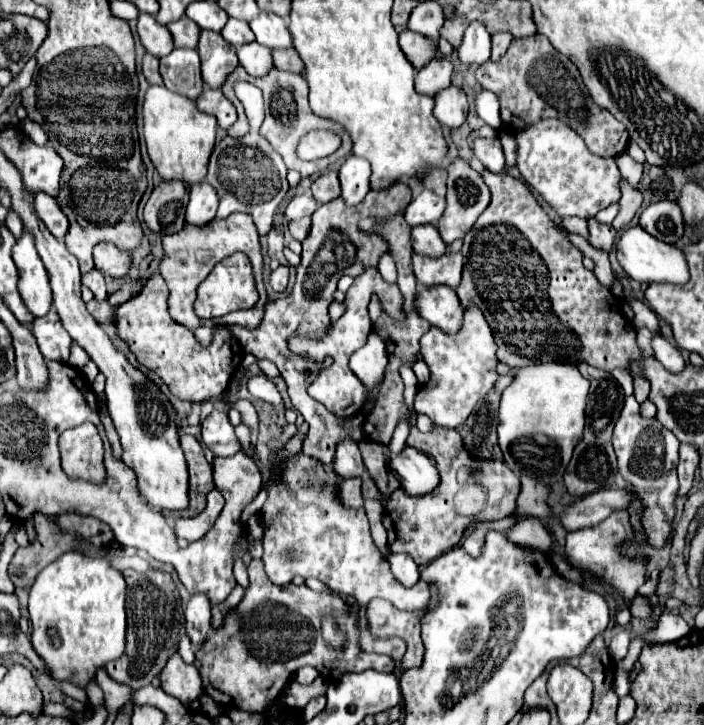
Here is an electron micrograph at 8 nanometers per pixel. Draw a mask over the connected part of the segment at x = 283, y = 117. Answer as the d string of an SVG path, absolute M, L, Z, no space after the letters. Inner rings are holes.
M238 66L238 68L234 70L234 74L232 74L232 76L226 80L226 84L222 86L224 96L226 96L226 98L234 104L234 108L238 110L238 120L236 120L236 124L228 128L228 134L230 134L232 138L242 138L242 136L248 132L248 122L246 122L246 118L244 118L244 108L242 108L242 104L238 102L238 98L234 96L234 82L238 82L238 80L246 80L246 82L258 86L258 88L264 92L266 120L264 120L264 124L262 124L262 128L260 128L260 134L262 134L262 136L272 144L272 148L284 158L284 164L286 164L288 170L296 170L296 172L300 172L302 178L308 178L308 176L312 176L312 174L318 174L318 172L326 170L330 164L334 164L336 160L346 158L346 156L350 154L350 150L352 150L350 134L348 134L340 124L330 122L330 120L324 120L324 118L318 118L318 116L312 114L312 110L310 110L310 106L308 106L308 82L304 80L304 76L292 74L292 72L282 72L282 70L276 70L276 68L274 68L268 76L264 76L264 78L252 78L246 70L242 70L242 68ZM310 130L334 130L334 132L342 138L342 146L340 146L332 156L328 156L328 158L324 158L324 160L314 160L314 162L300 160L300 158L296 156L296 146L298 146L300 138L306 136Z

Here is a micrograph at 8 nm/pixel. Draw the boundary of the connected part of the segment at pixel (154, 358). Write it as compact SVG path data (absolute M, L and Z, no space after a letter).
M153 274L137 296L116 306L114 326L136 360L156 372L174 396L188 402L222 396L244 358L242 346L228 332L216 332L214 342L204 348L188 328L174 322L168 314L168 288L160 274Z

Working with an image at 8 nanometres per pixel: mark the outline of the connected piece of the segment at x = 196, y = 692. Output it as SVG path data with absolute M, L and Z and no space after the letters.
M174 654L164 666L162 674L162 690L182 704L190 704L202 696L202 680L194 664L186 664L180 654Z

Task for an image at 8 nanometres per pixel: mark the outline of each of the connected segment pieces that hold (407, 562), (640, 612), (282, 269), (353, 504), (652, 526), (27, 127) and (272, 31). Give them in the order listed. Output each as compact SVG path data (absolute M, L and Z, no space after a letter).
M390 554L388 562L390 562L390 568L392 568L394 578L396 578L402 586L410 588L410 586L414 586L414 584L418 582L420 570L418 570L416 562L412 560L412 556L408 556L408 554Z
M636 596L634 598L634 602L632 602L632 606L630 606L630 612L632 612L632 616L636 616L636 618L650 618L652 616L652 604L648 602L648 598L646 596Z
M278 266L278 270L274 270L270 274L270 286L276 292L284 292L288 286L288 268L286 266Z
M350 478L340 482L339 498L342 503L349 508L360 508L363 506L362 479Z
M628 396L622 414L614 428L614 452L618 456L620 474L634 484L638 498L644 504L644 532L654 548L664 548L670 536L670 524L674 518L674 502L678 492L678 438L664 428L656 418L644 418L640 414L640 404L634 396Z
M30 118L24 120L22 130L26 132L26 136L30 136L30 140L34 140L34 144L38 144L38 146L46 146L46 144L48 144L48 136L46 136L46 132L44 132L36 122L32 122Z
M262 10L260 16L250 22L250 28L256 34L256 42L266 48L292 48L292 36L284 18L272 12Z

